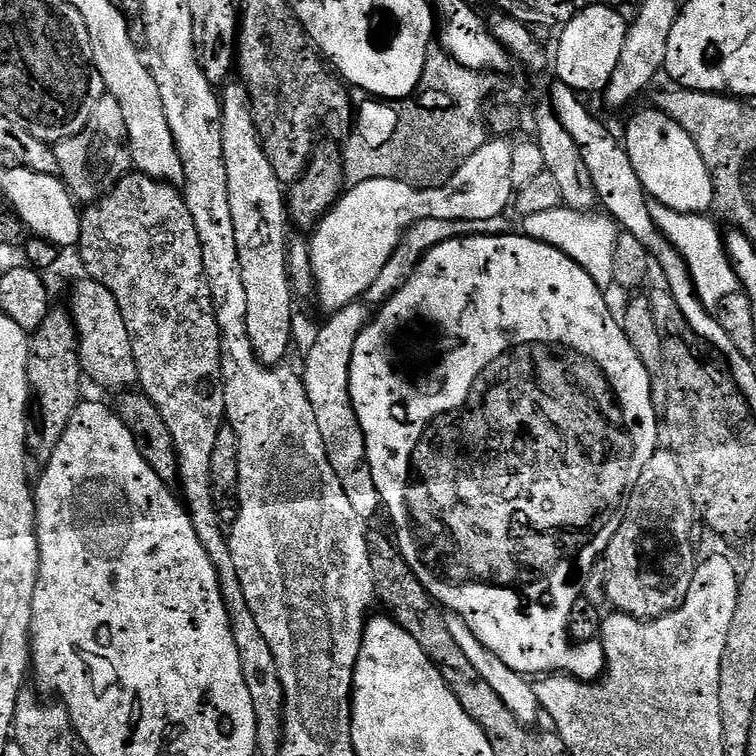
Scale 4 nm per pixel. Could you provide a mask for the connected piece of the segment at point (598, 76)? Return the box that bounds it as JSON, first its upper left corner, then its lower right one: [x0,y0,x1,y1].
[556,6,628,93]

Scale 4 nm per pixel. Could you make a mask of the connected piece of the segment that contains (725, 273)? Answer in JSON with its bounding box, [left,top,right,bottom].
[648,200,739,310]

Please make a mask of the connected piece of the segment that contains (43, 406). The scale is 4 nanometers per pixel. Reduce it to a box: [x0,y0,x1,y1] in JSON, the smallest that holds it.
[28,307,86,465]

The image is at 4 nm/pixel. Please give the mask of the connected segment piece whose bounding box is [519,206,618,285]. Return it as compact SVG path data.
M561 206L554 210L545 210L542 214L523 217L519 221L519 231L538 242L546 242L562 250L562 254L574 258L574 262L578 262L578 266L582 266L582 270L586 270L586 274L590 274L596 284L603 285L606 274L612 271L612 251L616 245L618 225L607 215L596 215L592 212L575 212Z

